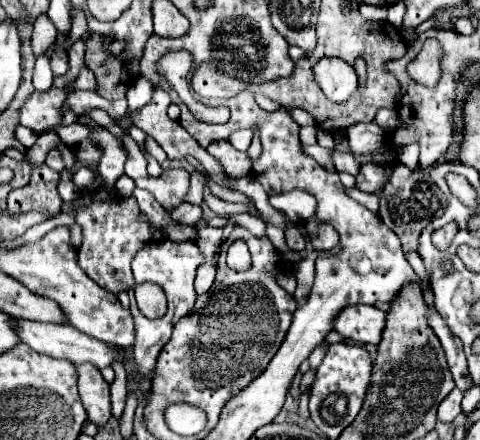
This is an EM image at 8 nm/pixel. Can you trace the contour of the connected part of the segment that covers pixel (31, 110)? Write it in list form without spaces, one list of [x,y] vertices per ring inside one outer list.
[[[50,88],[46,92],[30,94],[20,108],[20,124],[36,134],[60,126],[64,100],[66,100],[66,88]]]

